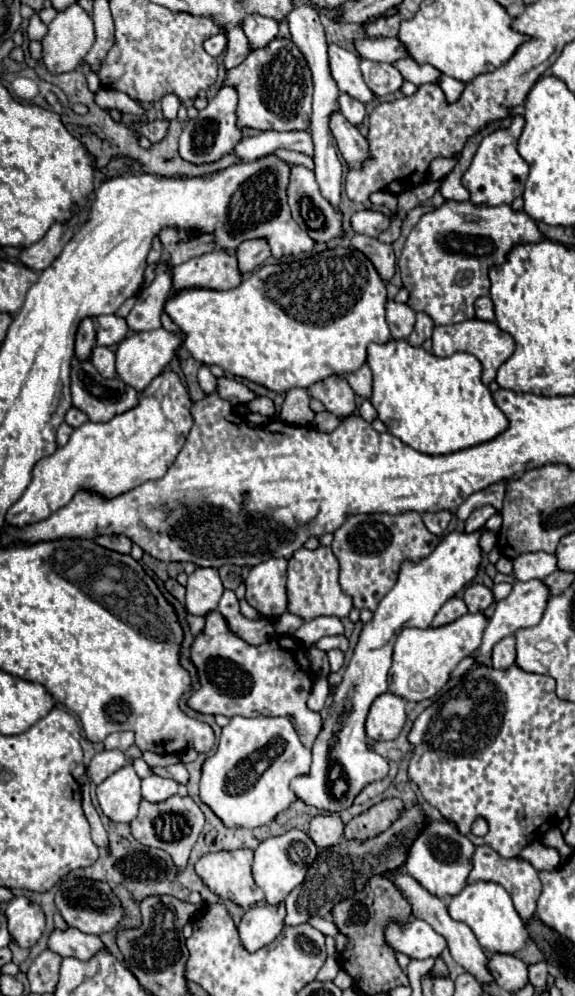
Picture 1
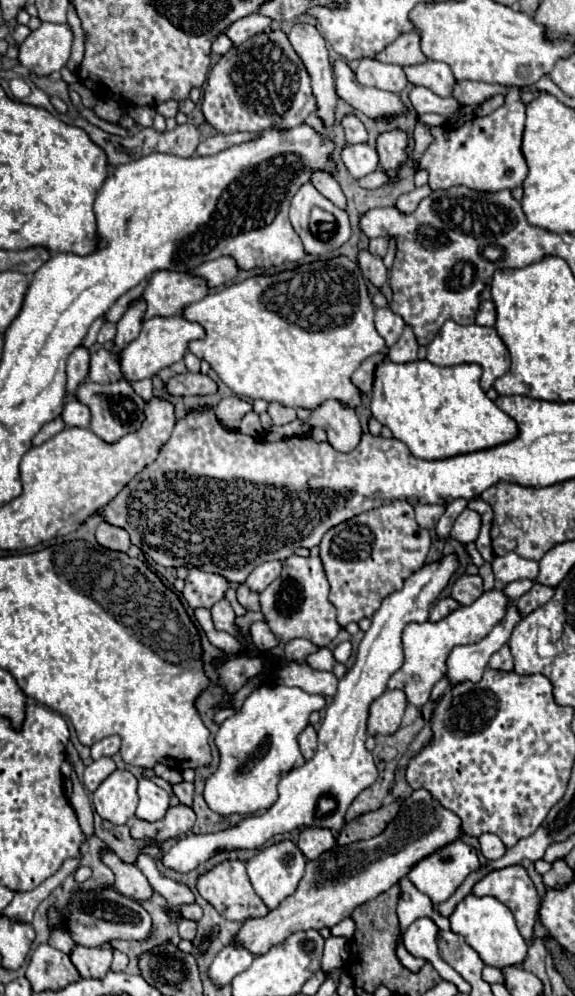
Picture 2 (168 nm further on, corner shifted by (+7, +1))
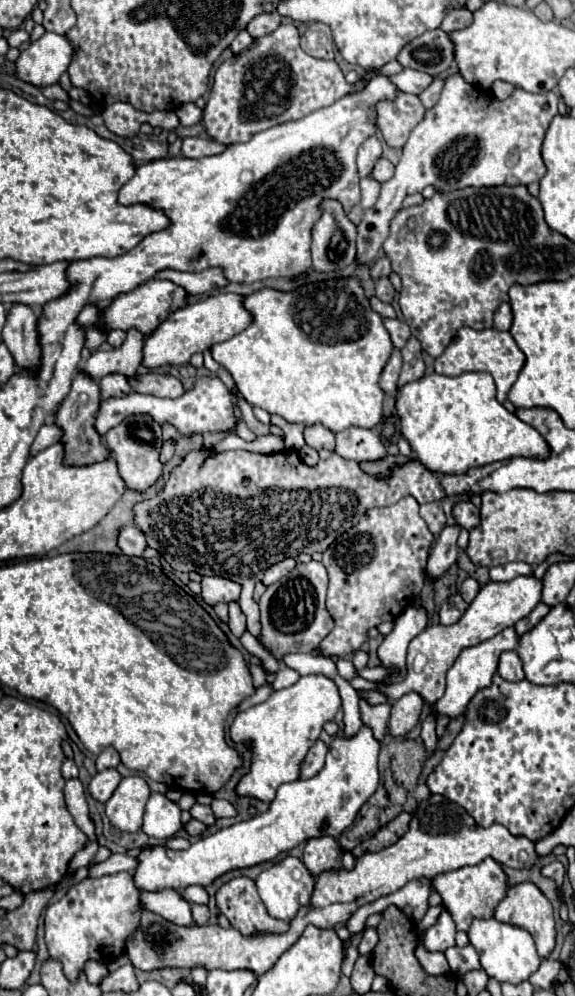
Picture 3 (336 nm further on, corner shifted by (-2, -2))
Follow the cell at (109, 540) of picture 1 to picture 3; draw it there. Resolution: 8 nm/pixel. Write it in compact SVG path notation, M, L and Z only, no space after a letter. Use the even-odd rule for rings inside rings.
M126 525L120 529L120 537L118 537L118 547L124 551L124 555L136 555L142 557L146 545L146 537L142 535L142 531L138 527Z

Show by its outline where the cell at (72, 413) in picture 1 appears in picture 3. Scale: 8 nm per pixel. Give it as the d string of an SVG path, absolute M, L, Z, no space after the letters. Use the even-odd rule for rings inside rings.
M198 377L194 387L186 391L184 395L176 399L160 399L154 395L140 395L140 393L130 393L120 399L106 399L100 403L100 411L96 417L96 429L104 437L112 427L122 423L128 415L150 415L156 423L170 423L182 433L184 437L192 435L202 435L202 433L222 433L222 431L236 431L238 417L234 415L234 405L230 399L228 387L218 379L218 377Z

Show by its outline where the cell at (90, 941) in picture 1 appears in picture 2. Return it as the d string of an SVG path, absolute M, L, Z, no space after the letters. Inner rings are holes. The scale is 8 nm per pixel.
M75 944L71 948L69 958L75 964L81 978L103 978L109 972L113 954L111 950L105 950L101 946L85 948L81 944Z

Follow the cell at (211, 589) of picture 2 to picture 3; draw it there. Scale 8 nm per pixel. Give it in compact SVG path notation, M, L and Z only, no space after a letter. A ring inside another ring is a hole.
M204 577L202 579L202 599L208 605L216 605L220 601L230 603L238 601L242 587L230 579L224 577Z

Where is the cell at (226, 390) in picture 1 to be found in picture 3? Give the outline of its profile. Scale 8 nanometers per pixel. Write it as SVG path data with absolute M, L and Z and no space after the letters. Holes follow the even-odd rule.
M136 373L130 379L130 385L136 393L146 393L146 395L154 395L154 397L180 397L184 393L182 383L176 377L170 375L160 375L160 373Z

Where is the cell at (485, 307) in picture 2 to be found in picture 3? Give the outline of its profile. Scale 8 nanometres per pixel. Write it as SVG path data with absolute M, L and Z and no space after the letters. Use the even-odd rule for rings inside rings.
M502 303L494 313L494 327L500 331L508 331L512 325L512 309L510 303Z

